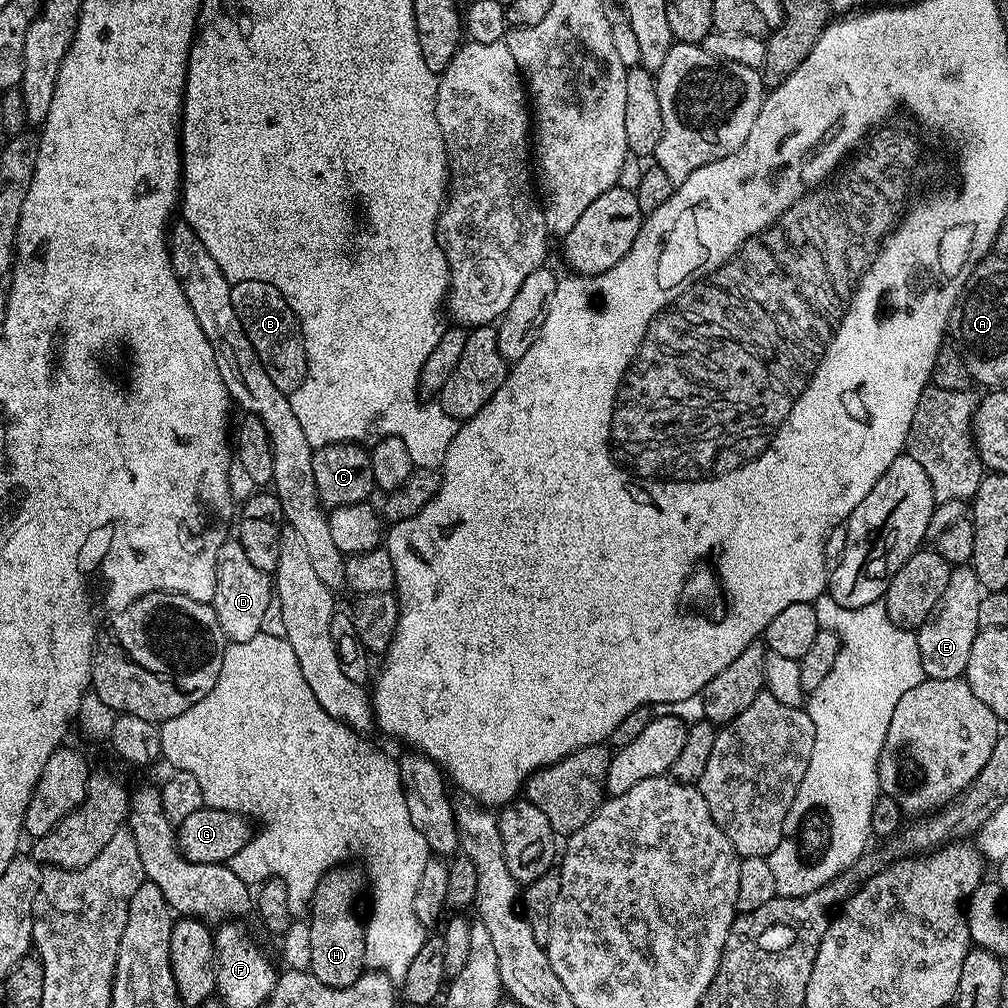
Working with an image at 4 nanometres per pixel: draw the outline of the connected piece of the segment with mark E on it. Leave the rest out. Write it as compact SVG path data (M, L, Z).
M971 566L953 567L950 582L946 582L946 590L942 593L942 598L938 598L938 606L930 610L926 622L916 632L918 654L927 679L963 677L966 662L970 662L970 646L974 646L974 638L981 630L978 602L982 602L984 594L985 591L978 582L978 574L974 574Z

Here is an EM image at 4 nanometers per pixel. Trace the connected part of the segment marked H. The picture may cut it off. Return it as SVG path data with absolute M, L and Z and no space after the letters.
M337 866L320 879L316 893L312 895L307 924L310 930L310 971L318 982L331 988L345 988L364 975L366 969L365 921L356 917L356 900L366 892L366 876L359 867Z

